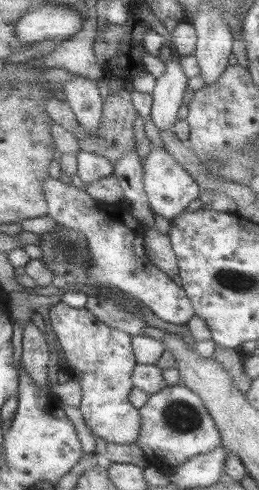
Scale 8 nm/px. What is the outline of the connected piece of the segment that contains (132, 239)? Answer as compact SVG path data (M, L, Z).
M50 176L42 183L42 194L49 218L86 237L91 264L88 273L95 284L117 288L129 294L166 323L186 325L190 316L194 316L194 309L182 287L178 287L174 280L147 258L143 236L146 229L130 215L130 206L126 202L104 204L90 198L85 191L76 189L70 182L62 184L58 178Z

